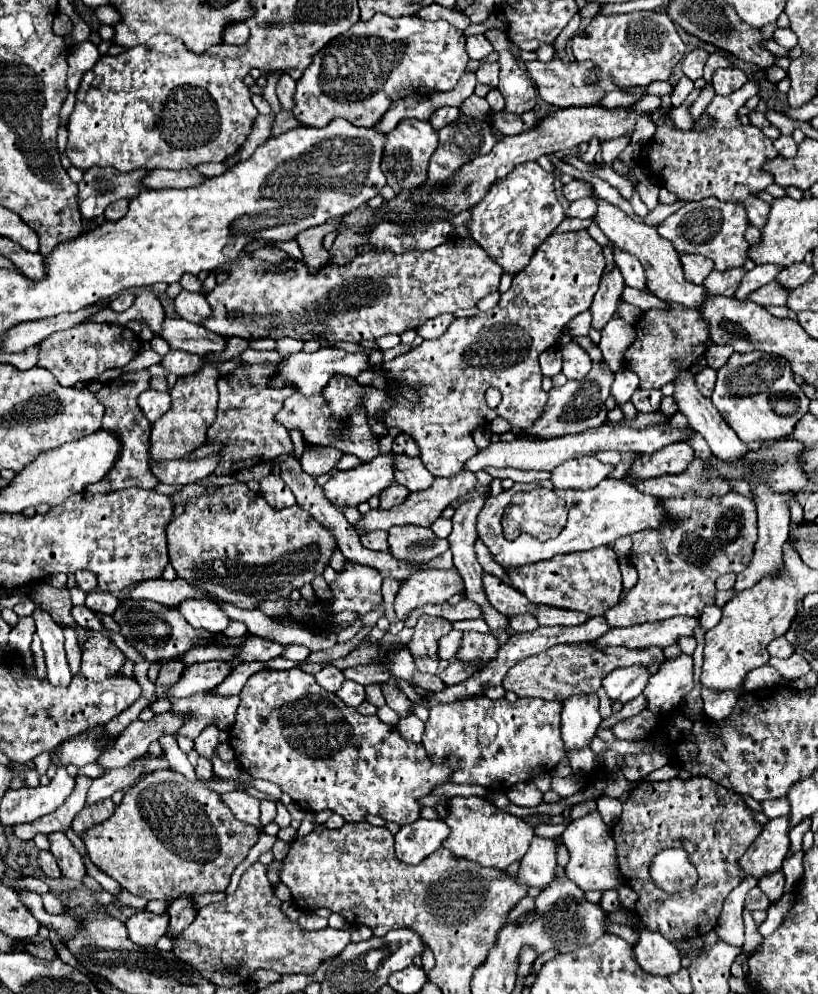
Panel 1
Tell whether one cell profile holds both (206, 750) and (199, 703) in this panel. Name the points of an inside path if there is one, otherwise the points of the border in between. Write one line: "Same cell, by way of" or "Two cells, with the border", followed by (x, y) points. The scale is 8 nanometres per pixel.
Two cells, with the border (193, 739), (196, 739), (202, 733), (202, 730), (205, 730), (205, 727), (208, 727), (211, 724), (215, 724), (219, 728), (219, 730)

